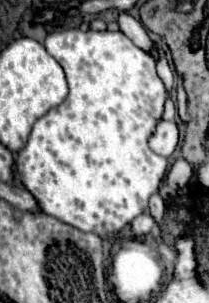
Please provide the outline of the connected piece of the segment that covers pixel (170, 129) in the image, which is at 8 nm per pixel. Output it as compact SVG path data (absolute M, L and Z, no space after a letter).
M159 121L155 133L151 133L151 149L161 157L169 157L179 143L179 125L175 121Z

